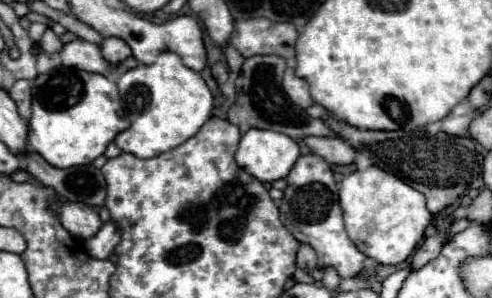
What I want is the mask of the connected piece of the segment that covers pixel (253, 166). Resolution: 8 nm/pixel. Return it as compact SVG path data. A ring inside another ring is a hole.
M249 130L241 136L235 160L257 180L275 182L287 178L299 154L299 144L287 134L273 130Z

